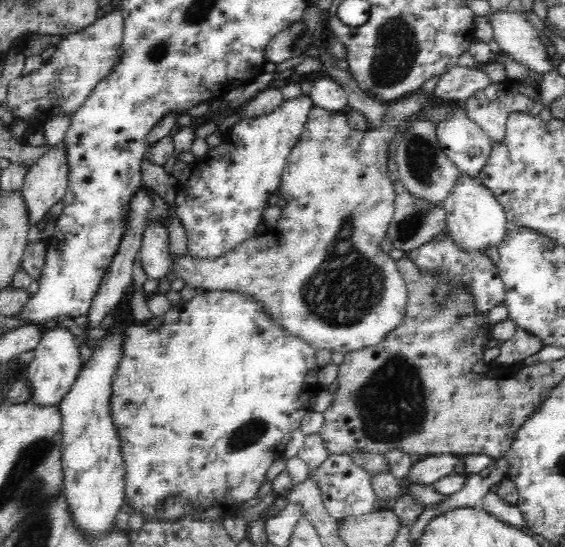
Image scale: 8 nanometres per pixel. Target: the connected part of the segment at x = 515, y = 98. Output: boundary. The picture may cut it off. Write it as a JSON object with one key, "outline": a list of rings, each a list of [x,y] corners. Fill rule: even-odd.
{"outline":[[[509,80],[491,83],[487,88],[479,89],[465,101],[465,105],[467,106],[466,116],[485,131],[495,144],[507,138],[506,123],[511,113],[525,112],[528,116],[539,116],[543,108],[538,91]]]}

